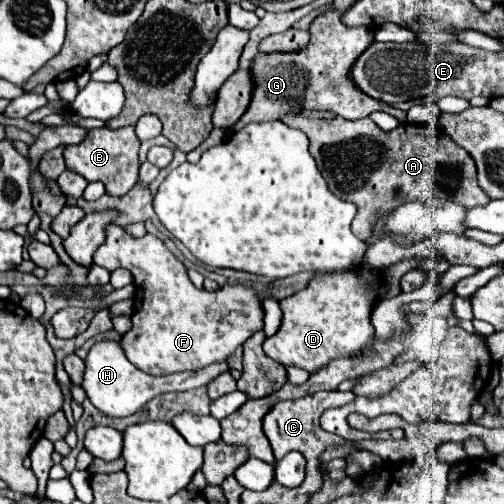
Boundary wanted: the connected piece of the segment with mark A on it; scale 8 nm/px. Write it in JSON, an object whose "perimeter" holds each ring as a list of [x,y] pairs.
{"perimeter":[[[290,114],[284,124],[302,130],[310,140],[310,154],[314,156],[320,174],[326,178],[328,188],[342,200],[354,202],[358,214],[352,222],[352,232],[366,240],[378,212],[396,208],[394,196],[412,202],[442,198],[454,200],[466,206],[488,204],[490,198],[476,180],[476,164],[472,156],[460,148],[442,130],[432,132],[430,128],[418,124],[400,124],[398,128],[384,132],[370,118],[362,120],[312,120],[302,114]]]}

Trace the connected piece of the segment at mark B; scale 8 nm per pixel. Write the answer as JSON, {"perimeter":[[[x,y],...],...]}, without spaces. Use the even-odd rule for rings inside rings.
{"perimeter":[[[124,126],[118,130],[112,128],[92,128],[88,130],[86,138],[78,144],[66,144],[64,146],[64,160],[66,166],[78,174],[82,174],[88,182],[100,180],[106,184],[106,192],[112,196],[126,194],[138,178],[138,148],[140,140],[134,132],[134,126]]]}

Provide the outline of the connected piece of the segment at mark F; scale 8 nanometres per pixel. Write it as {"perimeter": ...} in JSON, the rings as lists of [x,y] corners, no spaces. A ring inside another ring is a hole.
{"perimeter":[[[110,224],[106,228],[106,240],[94,254],[94,264],[116,270],[126,268],[134,276],[134,314],[132,314],[132,330],[122,336],[122,348],[132,364],[152,376],[166,376],[184,370],[200,370],[214,362],[226,362],[226,358],[252,336],[254,330],[262,330],[262,306],[260,298],[254,290],[246,286],[222,286],[218,292],[206,292],[204,288],[198,290],[190,278],[184,264],[164,246],[164,242],[152,234],[142,238],[132,238],[124,232],[124,228]]]}

